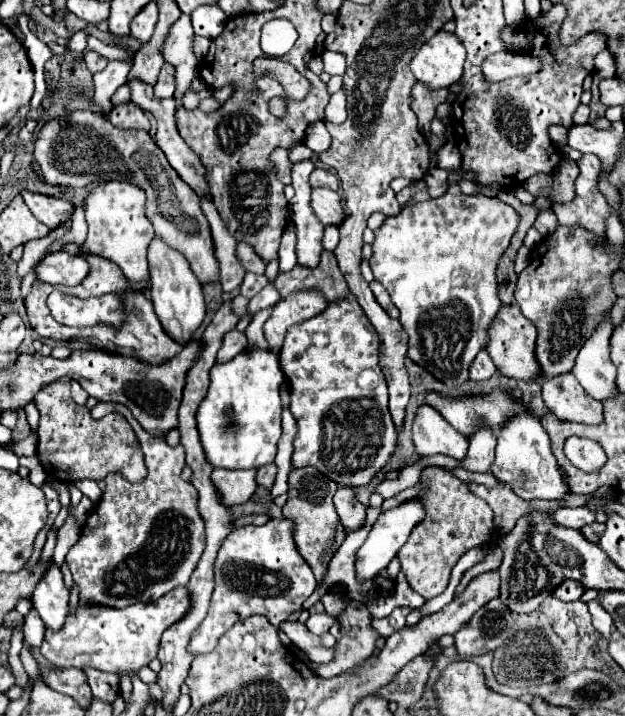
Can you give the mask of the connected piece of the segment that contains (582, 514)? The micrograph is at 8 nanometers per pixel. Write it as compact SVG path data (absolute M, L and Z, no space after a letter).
M558 508L550 514L552 524L564 524L566 528L582 528L594 522L594 514L588 508Z

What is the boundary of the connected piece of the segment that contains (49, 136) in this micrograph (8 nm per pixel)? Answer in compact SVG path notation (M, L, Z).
M72 110L62 118L46 122L38 140L34 142L34 158L48 184L82 188L90 182L128 180L146 190L146 216L154 224L156 236L164 238L172 248L182 252L200 284L220 280L220 266L214 254L214 240L210 224L200 210L200 200L174 168L166 156L152 142L146 130L118 130L108 118L92 110Z

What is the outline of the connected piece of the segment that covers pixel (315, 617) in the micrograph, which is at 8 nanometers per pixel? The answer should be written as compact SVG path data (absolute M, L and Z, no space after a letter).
M310 614L310 618L306 620L306 628L316 636L326 634L332 624L334 624L334 618L328 614Z

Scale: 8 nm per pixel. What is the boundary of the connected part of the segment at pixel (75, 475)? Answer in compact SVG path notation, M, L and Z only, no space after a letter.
M60 378L46 384L36 394L36 408L40 412L38 422L38 446L36 456L42 462L46 474L64 484L84 478L104 480L112 472L120 472L128 482L140 482L148 474L144 468L144 456L132 426L122 414L106 414L100 420L90 416L86 406L78 406L70 396L70 378Z

